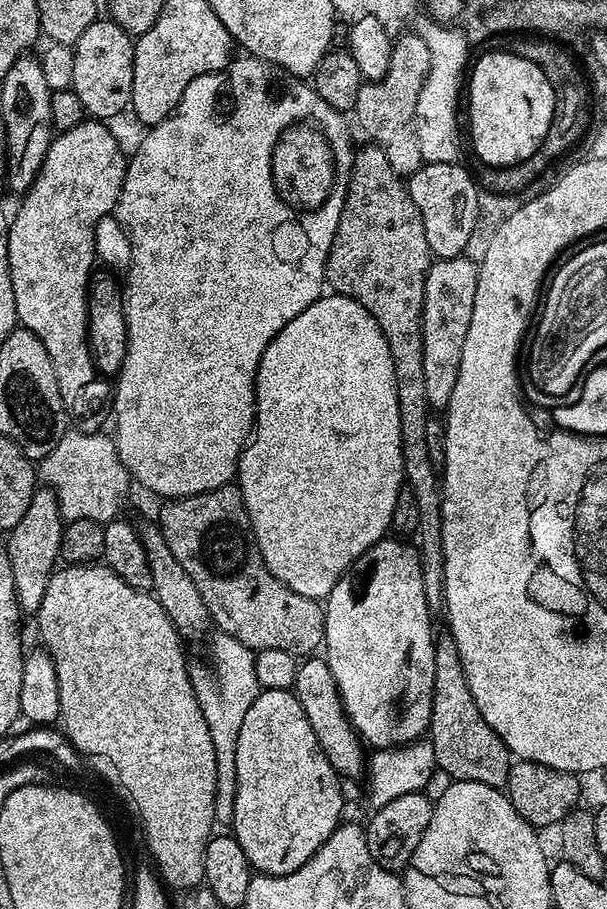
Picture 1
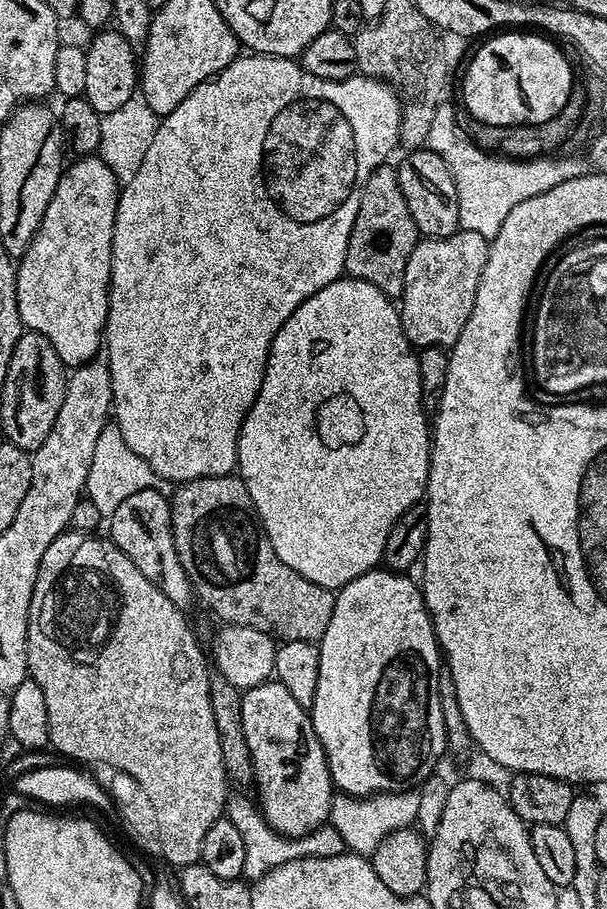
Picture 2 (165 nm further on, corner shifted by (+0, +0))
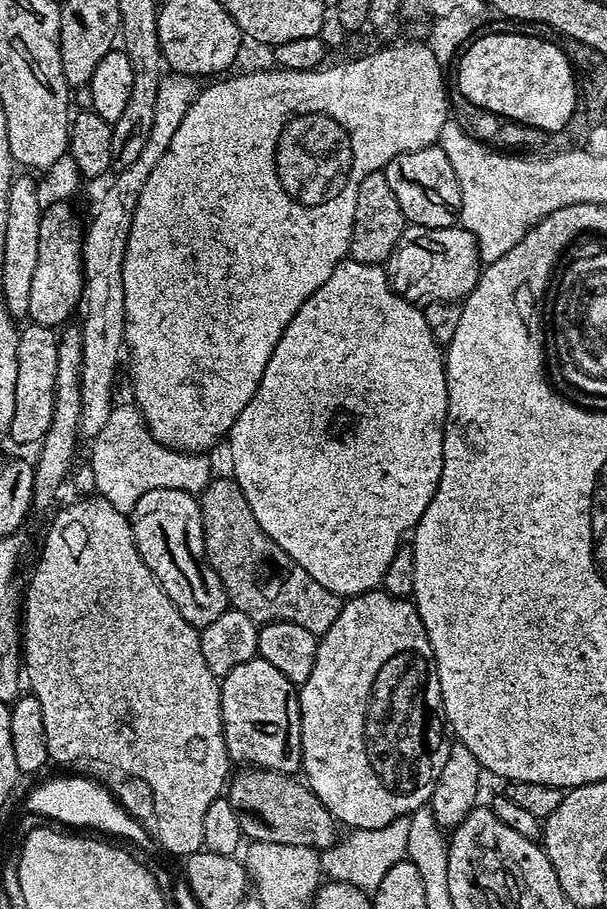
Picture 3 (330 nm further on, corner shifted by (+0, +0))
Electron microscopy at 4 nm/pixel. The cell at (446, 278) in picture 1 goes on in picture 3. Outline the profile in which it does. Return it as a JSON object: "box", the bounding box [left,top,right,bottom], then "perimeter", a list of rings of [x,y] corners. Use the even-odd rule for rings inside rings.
{"box":[386,224,482,302],"perimeter":[[[413,224],[405,227],[396,243],[396,251],[386,261],[386,271],[392,291],[405,300],[420,302],[431,298],[449,302],[463,301],[480,281],[482,261],[480,251],[476,249],[476,236],[462,226],[427,228]]]}

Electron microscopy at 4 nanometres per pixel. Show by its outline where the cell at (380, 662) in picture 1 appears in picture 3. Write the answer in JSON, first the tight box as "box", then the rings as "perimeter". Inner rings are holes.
{"box":[298,590,450,829],"perimeter":[[[373,590],[371,592],[363,592],[360,596],[353,596],[344,600],[342,610],[338,614],[338,618],[334,618],[334,626],[330,626],[330,630],[326,630],[323,636],[319,637],[316,646],[316,657],[314,658],[314,670],[310,670],[310,678],[306,683],[299,685],[298,695],[300,698],[300,733],[302,734],[302,776],[306,781],[312,793],[319,798],[322,806],[326,806],[326,810],[330,810],[330,814],[341,825],[348,824],[349,829],[353,828],[381,828],[390,822],[394,822],[398,818],[408,816],[418,811],[419,808],[425,807],[429,803],[435,783],[438,782],[439,775],[442,773],[442,766],[446,763],[448,756],[448,748],[450,745],[450,732],[446,727],[444,719],[444,707],[442,706],[442,694],[440,693],[440,683],[438,682],[438,670],[436,669],[436,659],[434,658],[434,650],[430,646],[430,638],[426,634],[426,626],[422,626],[422,618],[418,614],[415,603],[411,599],[401,598],[399,596],[391,596],[389,592],[383,590]]]}

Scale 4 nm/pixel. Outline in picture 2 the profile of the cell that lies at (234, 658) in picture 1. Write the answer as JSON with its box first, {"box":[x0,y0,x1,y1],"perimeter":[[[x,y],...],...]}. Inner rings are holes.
{"box":[226,790,346,882],"perimeter":[[[236,790],[229,795],[226,805],[226,818],[234,822],[234,827],[238,834],[242,834],[242,843],[246,845],[246,866],[244,867],[244,876],[249,881],[255,882],[261,880],[267,872],[282,866],[291,860],[301,860],[307,856],[317,856],[318,858],[330,858],[346,851],[342,836],[334,826],[328,822],[322,828],[315,828],[308,836],[298,836],[289,838],[278,834],[274,829],[268,827],[264,821],[264,813],[251,800],[243,796],[243,791]]]}

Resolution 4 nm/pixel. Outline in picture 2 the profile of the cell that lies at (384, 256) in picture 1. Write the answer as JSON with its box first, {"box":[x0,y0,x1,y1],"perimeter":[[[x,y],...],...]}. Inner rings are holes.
{"box":[345,162,417,298],"perimeter":[[[385,162],[360,185],[358,214],[350,230],[350,242],[346,246],[345,273],[353,280],[365,280],[370,282],[370,286],[378,286],[378,290],[387,296],[399,298],[404,289],[408,255],[414,250],[417,239],[414,218],[410,218],[406,198],[402,198],[396,169],[391,163]]]}

